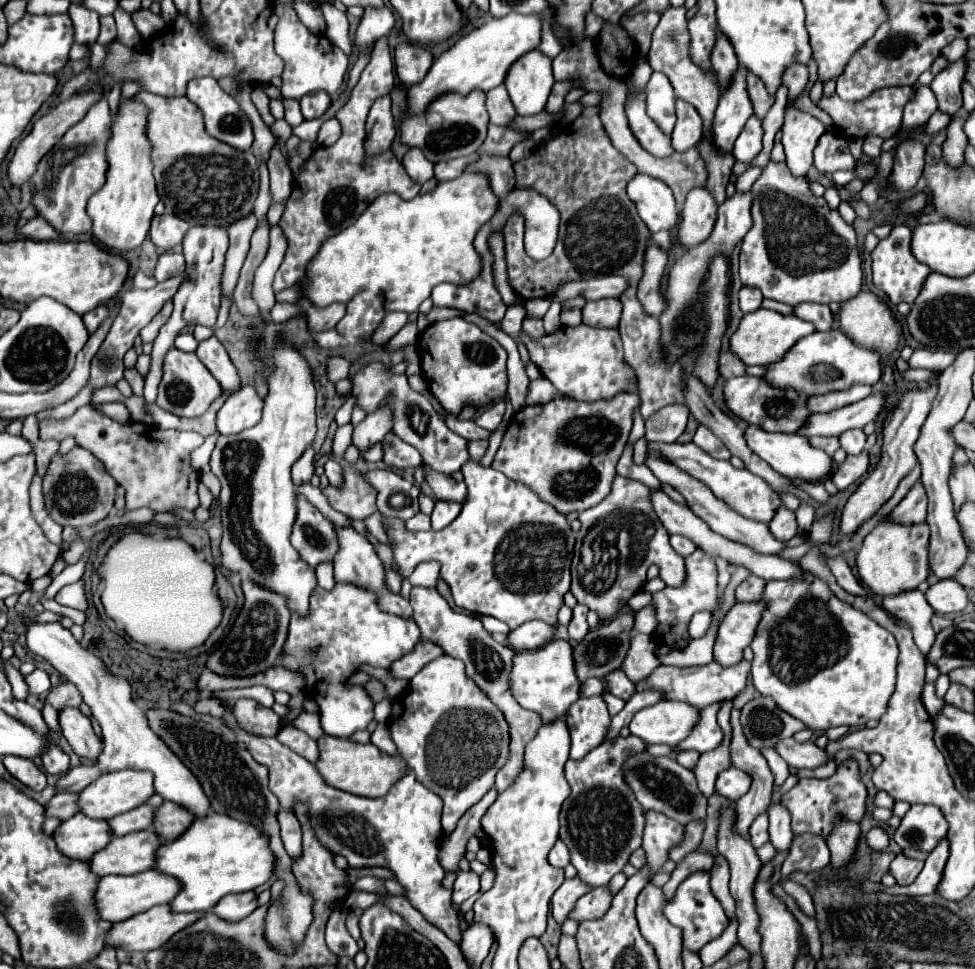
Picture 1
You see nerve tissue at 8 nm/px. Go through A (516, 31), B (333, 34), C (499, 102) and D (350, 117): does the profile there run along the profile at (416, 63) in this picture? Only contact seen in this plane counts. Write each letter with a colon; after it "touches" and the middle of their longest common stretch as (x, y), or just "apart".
A: touches (424, 77)
B: apart
C: apart
D: touches (394, 68)

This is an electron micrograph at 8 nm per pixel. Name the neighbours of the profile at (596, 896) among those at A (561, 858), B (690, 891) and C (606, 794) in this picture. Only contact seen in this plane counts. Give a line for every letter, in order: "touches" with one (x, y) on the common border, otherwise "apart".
A: apart
B: apart
C: touches (599, 886)

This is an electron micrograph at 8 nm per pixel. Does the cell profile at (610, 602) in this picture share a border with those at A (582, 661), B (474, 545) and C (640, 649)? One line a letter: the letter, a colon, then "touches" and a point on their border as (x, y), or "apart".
A: touches (611, 618)
B: touches (571, 560)
C: apart

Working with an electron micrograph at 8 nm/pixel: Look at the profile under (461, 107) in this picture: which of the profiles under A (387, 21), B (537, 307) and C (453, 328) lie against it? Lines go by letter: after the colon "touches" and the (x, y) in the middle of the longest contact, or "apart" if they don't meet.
A: apart
B: apart
C: apart

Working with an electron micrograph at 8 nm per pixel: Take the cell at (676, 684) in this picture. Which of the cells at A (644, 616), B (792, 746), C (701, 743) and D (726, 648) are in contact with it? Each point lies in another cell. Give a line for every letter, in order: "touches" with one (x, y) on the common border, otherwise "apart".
A: apart
B: apart
C: touches (709, 704)
D: touches (726, 666)

